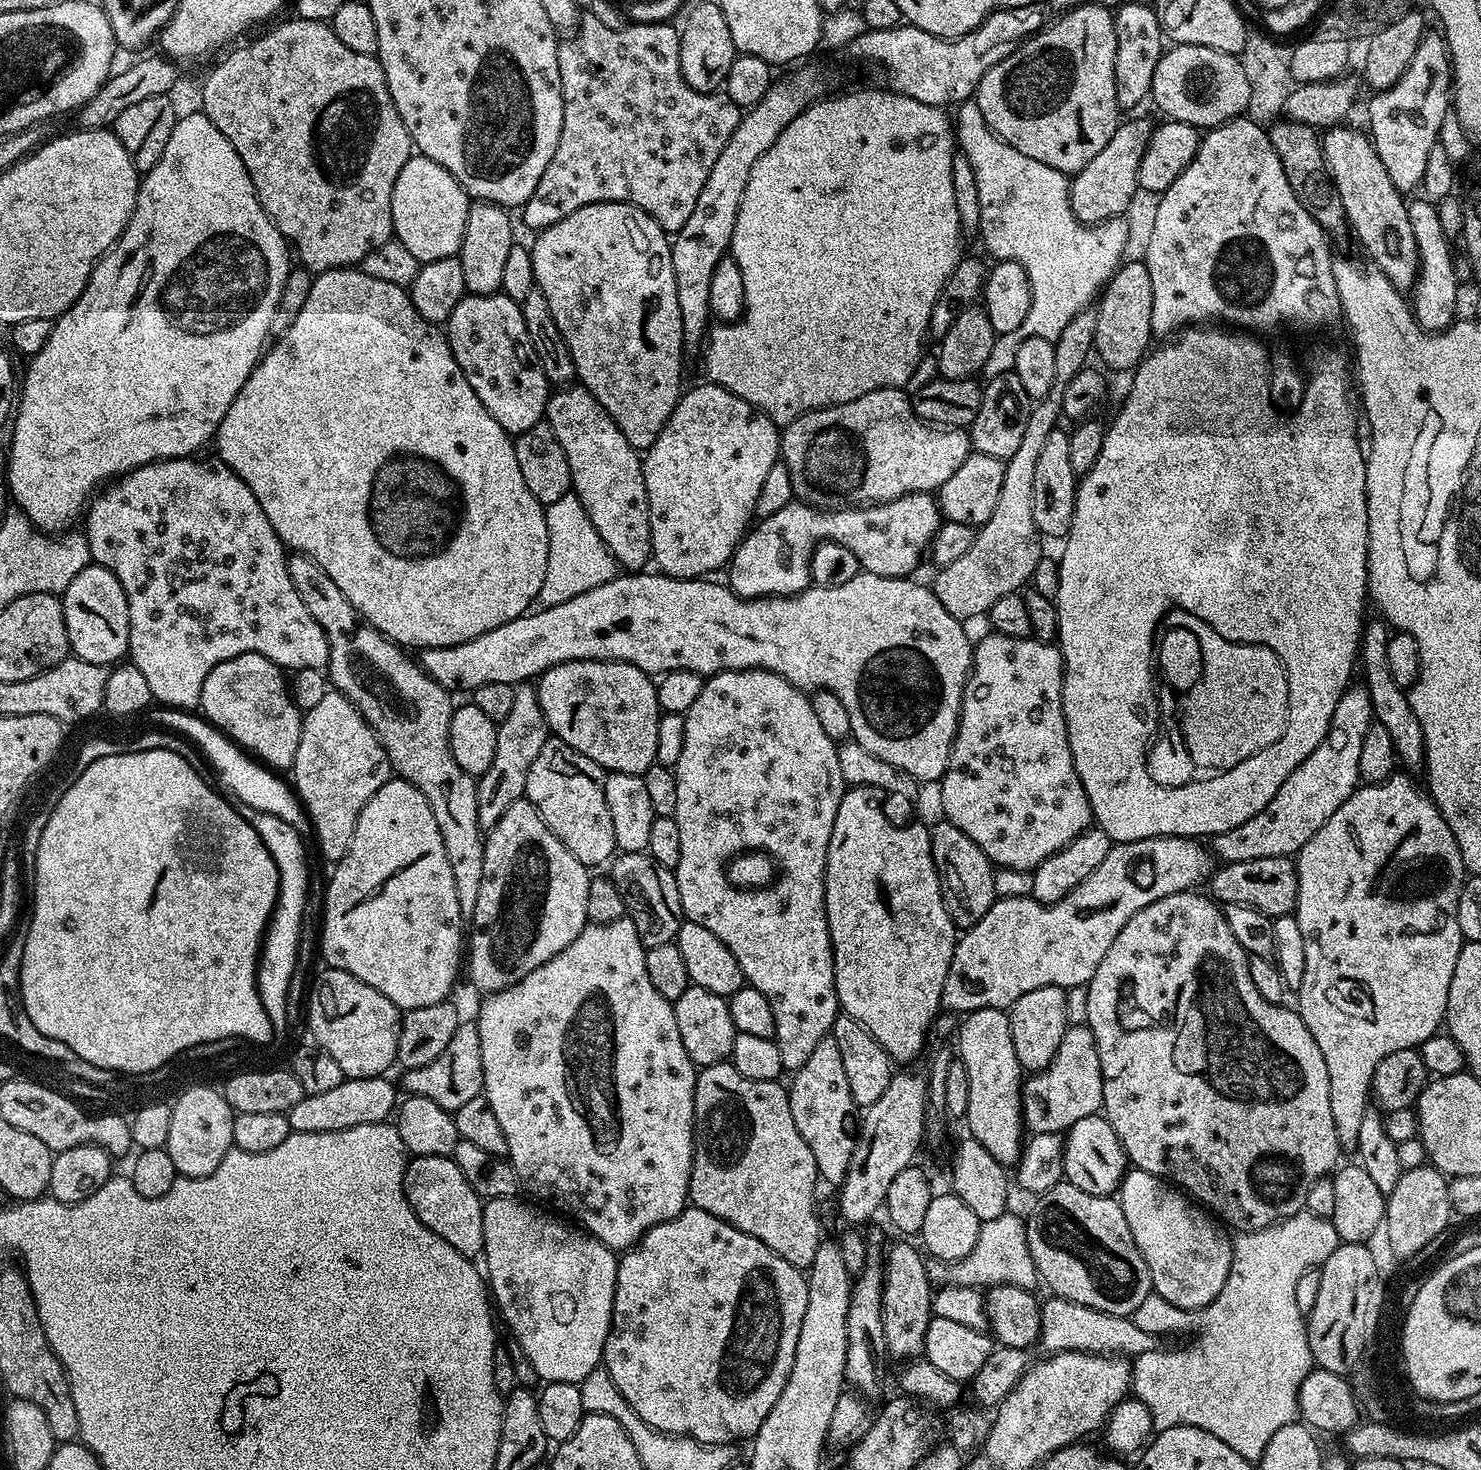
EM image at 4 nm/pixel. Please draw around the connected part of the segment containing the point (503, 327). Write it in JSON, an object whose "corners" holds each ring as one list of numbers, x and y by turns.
{"corners":[[502,292,465,295,448,319,446,335,471,389,509,435,520,435,541,423,547,413,550,385,517,301]]}

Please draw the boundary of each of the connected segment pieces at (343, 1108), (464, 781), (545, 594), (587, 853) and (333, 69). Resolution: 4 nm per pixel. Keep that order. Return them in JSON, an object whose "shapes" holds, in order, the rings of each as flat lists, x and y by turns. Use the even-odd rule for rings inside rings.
{"shapes":[[[384,1076,350,1080,345,1078,334,1090,323,1094,305,1094,286,1115,294,1132,337,1132,350,1126,383,1124,393,1115,398,1104,396,1088]],[[292,554,288,558,288,569,290,570,290,582,294,582,294,590,298,590,298,598,302,598,302,606,306,606,306,610,310,610,310,614,318,622,318,626,322,626,322,630,328,639,328,663,326,665,326,676,330,681,331,687,342,693,348,701,350,701,359,712,364,716,364,721,370,725,376,732,377,738,380,739,381,746,384,747,384,755,390,763,392,763,392,771,399,779,410,782,418,790,422,790,422,794,426,794,426,802,430,802,430,810,434,810,434,818,438,818,438,830,442,830,442,842,446,846,446,862,450,862,450,874,454,874,454,890,458,894,458,910,460,911,461,921,471,921,474,914,474,906,478,906,478,890,482,890,482,862,484,861,484,836,478,822,478,798,476,797,476,780,470,774,466,774,466,770,462,770,462,766,458,766,458,762,454,762,454,754,450,750,450,718,454,711,453,697,442,686,438,686,438,682,434,682,434,678,430,678,420,667,415,659,412,660,407,656,409,653,405,651,396,641,388,639,382,633,377,632,371,626,363,626,360,628,361,621,358,619,356,608,346,598,346,594,342,594,342,590,338,590,338,586,334,586,334,582,330,578,330,574,326,574,326,570,322,570,322,566,318,566,318,562,314,562,311,558,303,554]],[[575,494,563,496,558,498,558,502,547,505,544,517,548,531,548,561,546,578,538,597,543,607,553,608,562,602,570,602,570,598,578,598,578,594,586,594,586,590,594,590,594,586,602,586,618,575,616,559,610,554,606,542,598,538,594,522,590,522]],[[549,738,538,750,538,758,534,758,530,770,526,774,524,796,538,810,538,814,546,822,546,826,582,862,589,870,596,870,599,864,607,865,617,855,618,849,614,842,614,822,610,822,610,809,606,806,606,790,604,789,605,771,598,767,586,754,578,754,566,742]],[[291,18,285,24,269,30,265,36,244,44,241,48,233,47,228,57,204,80,204,89,200,92,202,111,205,116,226,134,230,146,238,150,242,158,242,166,250,174,254,182,254,190,258,194,258,202,262,202,262,210,274,222,274,226,284,235,284,239,300,255,299,263,313,274,319,274,335,268,350,268,359,265,360,261,378,246,393,239,392,231,392,195,394,182,398,182,398,174,402,166,414,154,414,145,398,110,394,106,394,98,390,98,390,90,386,86,386,74,382,70,379,59,370,54,354,54,347,46,342,46,338,34,334,34,331,23,322,20,302,20]]]}

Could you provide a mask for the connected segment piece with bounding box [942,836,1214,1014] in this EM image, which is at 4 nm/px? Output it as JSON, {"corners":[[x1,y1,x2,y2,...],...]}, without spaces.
{"corners":[[1159,836,1125,844,1113,843,1099,866,1056,904,1039,904,1031,895,997,898,990,910,978,918,976,925,967,929,956,941,942,990,943,1007,955,1014,977,1012,983,1008,1008,1010,1014,1002,1018,1002,1018,998,1022,998,1022,994,1030,994,1030,990,1038,990,1042,986,1053,984,1067,990,1087,985,1094,970,1098,970,1098,962,1106,958,1106,950,1114,946,1118,930,1122,930,1122,926,1126,926,1138,910,1150,906,1150,902,1158,902,1158,898,1195,889,1200,886,1196,884,1203,880,1205,883,1211,877,1214,856,1205,845,1204,849,1200,844,1203,843,1199,839,1190,836]]}

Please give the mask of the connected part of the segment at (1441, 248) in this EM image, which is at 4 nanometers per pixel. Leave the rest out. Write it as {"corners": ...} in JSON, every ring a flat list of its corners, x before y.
{"corners":[[1425,197,1408,203,1408,217,1418,243,1419,274,1412,287,1412,309,1417,324,1426,332,1443,331,1455,319,1456,296,1458,294,1458,277,1454,271,1454,254,1450,252,1450,240,1442,230,1442,222,1437,205]]}

